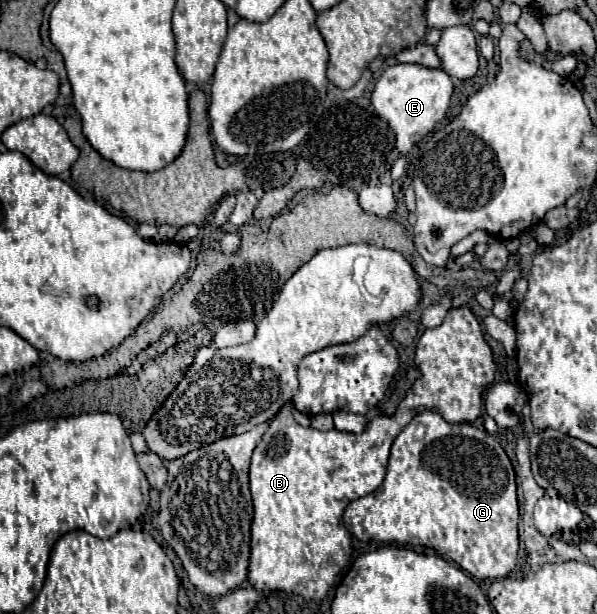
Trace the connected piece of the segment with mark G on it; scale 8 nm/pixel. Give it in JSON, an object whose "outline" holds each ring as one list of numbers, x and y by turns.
{"outline":[[423,411,395,437,381,487,351,501,345,509,343,523,345,529,361,541,431,547,475,579,501,579,517,565,519,507,515,489,513,465,497,439,483,429,481,421,449,423,439,413]]}

